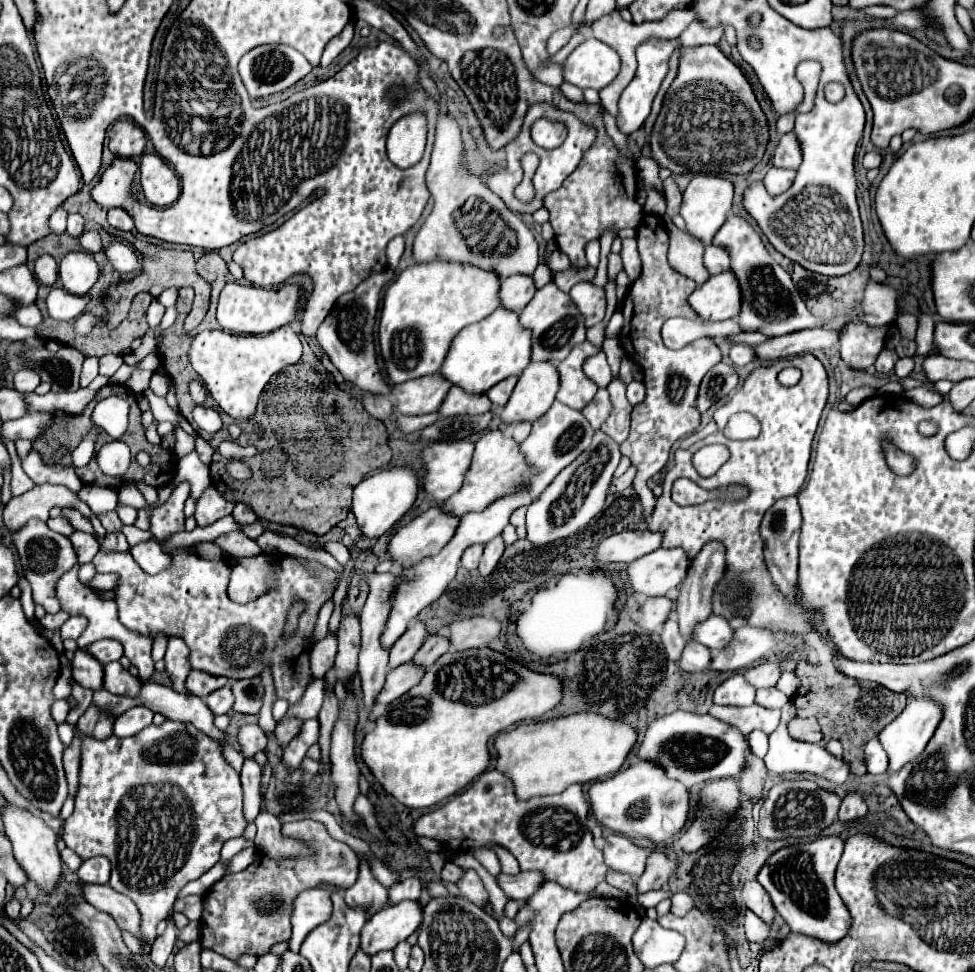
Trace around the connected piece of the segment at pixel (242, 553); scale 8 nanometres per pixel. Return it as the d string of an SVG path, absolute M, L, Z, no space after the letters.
M243 532L239 534L223 534L213 540L225 554L233 558L245 558L245 556L259 556L263 550L257 546L255 540L247 538Z

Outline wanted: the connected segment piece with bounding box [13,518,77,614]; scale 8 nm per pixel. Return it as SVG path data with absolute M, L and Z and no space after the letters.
M31 518L25 526L13 532L13 544L19 554L19 562L25 570L25 578L29 580L33 588L33 600L45 608L49 614L57 614L61 610L59 598L55 598L55 582L77 564L77 554L73 550L73 544L67 536L53 532L43 520Z

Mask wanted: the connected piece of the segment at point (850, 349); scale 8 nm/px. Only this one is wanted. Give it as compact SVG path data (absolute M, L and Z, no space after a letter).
M861 322L847 324L839 340L843 362L853 370L869 368L877 360L881 348L885 346L885 332L887 326L871 328Z

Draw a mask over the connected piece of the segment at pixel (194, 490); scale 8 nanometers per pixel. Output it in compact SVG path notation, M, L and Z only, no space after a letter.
M197 452L189 454L189 456L183 456L179 460L179 466L177 466L177 476L173 478L173 482L183 482L187 480L191 484L191 498L193 500L199 500L201 494L211 486L211 478L209 478L209 466L205 466Z

